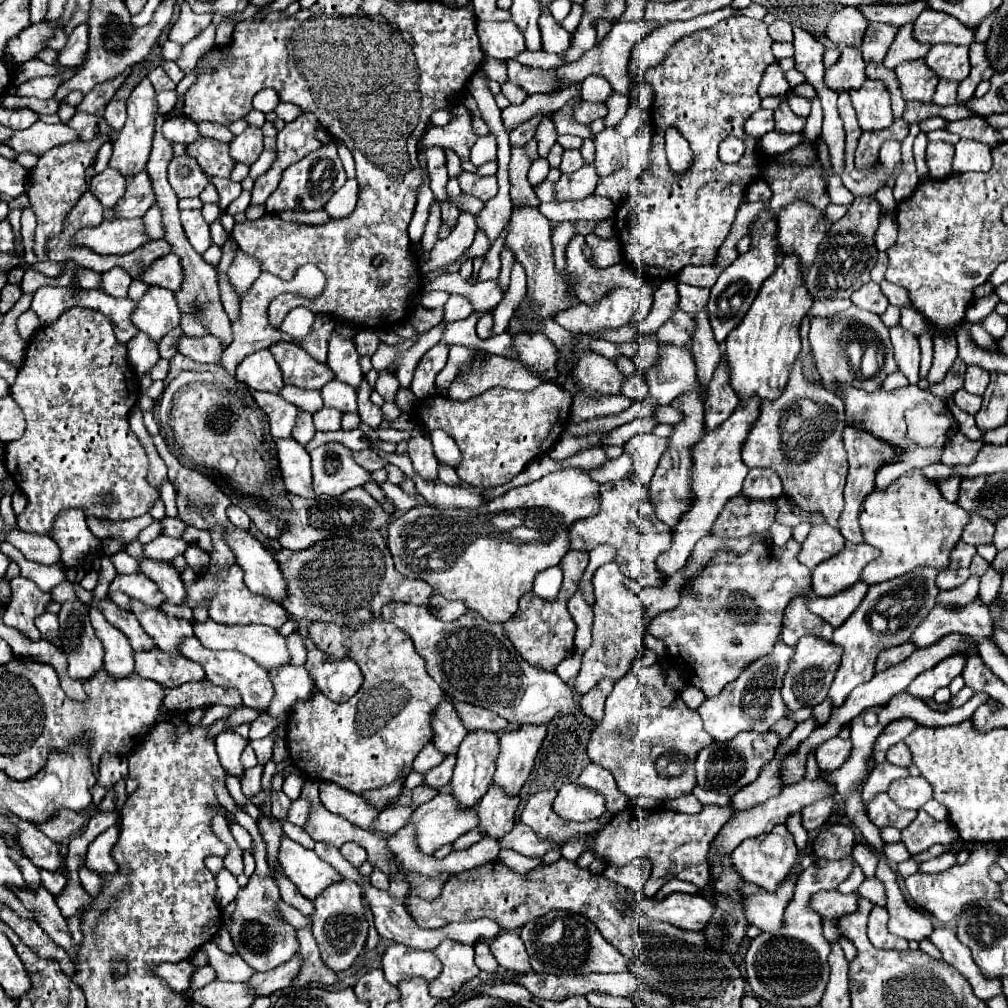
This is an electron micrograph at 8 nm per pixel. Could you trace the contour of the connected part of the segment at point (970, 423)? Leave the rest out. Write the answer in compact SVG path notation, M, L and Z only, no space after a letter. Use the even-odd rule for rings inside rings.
M949 397L947 402L947 405L949 409L951 409L953 416L957 417L957 423L961 425L961 433L963 433L963 435L967 435L967 437L969 437L969 439L973 439L973 441L977 441L977 439L981 439L981 437L985 435L985 431L981 431L981 429L977 427L977 423L975 423L973 415L962 412L955 405L953 398Z

